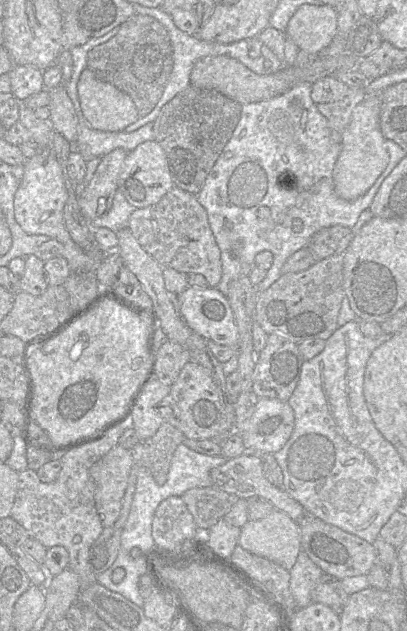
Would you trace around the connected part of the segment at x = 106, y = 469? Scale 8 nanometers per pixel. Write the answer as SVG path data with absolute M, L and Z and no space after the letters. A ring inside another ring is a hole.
M117 444L90 468L95 484L95 505L103 527L113 527L122 507L130 471L134 460L131 451Z

